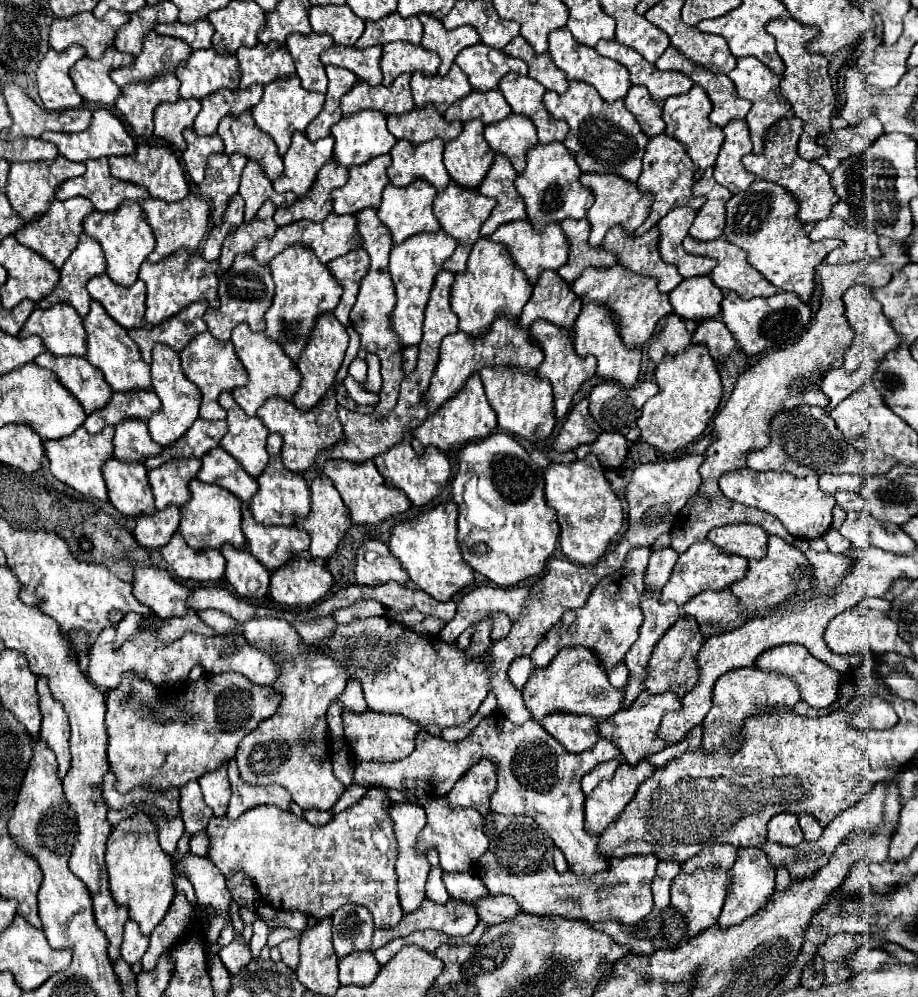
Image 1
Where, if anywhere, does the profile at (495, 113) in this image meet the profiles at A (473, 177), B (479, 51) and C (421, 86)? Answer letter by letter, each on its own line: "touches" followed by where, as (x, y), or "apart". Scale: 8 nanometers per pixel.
A: touches (475, 119)
B: touches (484, 91)
C: touches (456, 101)

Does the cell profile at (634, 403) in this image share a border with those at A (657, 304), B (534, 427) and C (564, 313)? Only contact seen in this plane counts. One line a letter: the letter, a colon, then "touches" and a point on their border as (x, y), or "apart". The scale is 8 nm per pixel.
A: apart
B: apart
C: apart

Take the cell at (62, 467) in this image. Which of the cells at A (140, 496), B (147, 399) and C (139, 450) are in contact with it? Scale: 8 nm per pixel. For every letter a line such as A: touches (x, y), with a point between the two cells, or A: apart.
A: touches (102, 476)
B: touches (98, 431)
C: touches (112, 441)

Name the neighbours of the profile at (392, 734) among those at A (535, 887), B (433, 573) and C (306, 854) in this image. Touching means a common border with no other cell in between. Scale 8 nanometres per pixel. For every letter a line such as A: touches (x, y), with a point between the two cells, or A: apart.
A: apart
B: apart
C: apart

